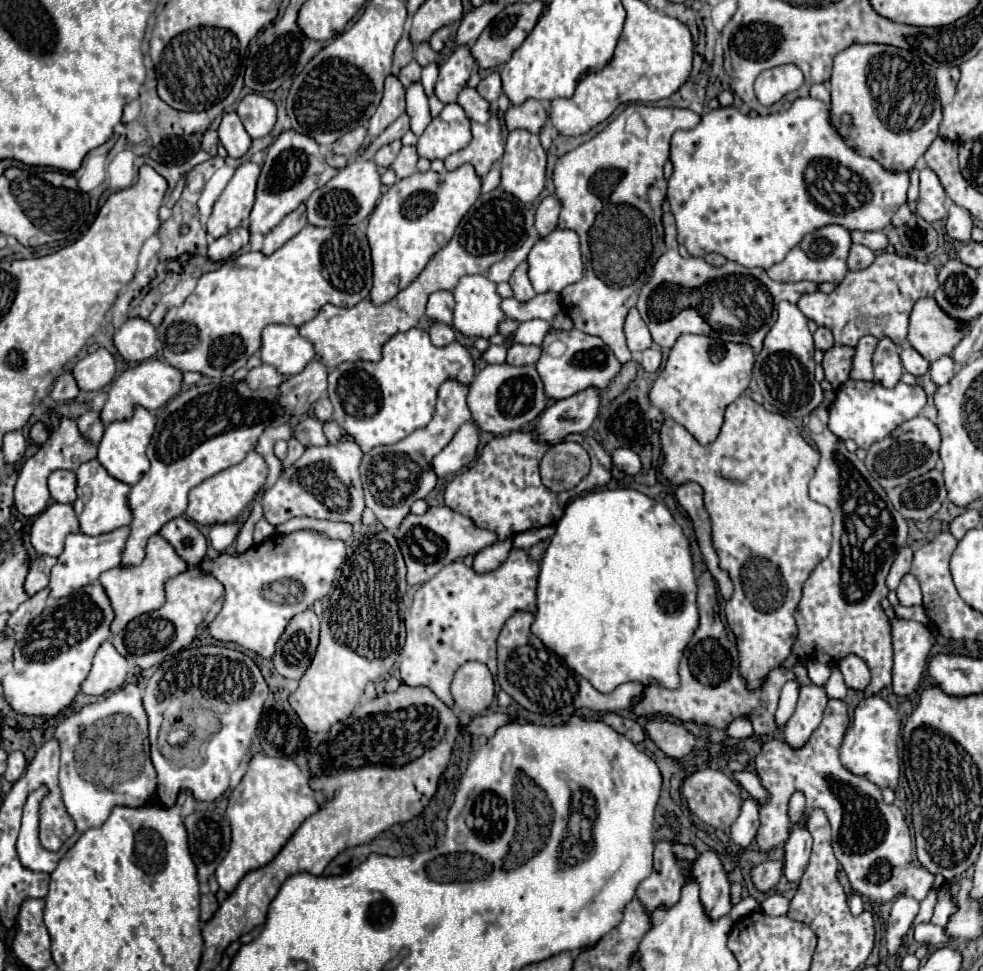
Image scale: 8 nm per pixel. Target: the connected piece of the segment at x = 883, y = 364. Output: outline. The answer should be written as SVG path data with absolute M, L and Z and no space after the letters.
M880 339L874 353L874 381L882 387L894 387L904 375L898 347L890 339Z

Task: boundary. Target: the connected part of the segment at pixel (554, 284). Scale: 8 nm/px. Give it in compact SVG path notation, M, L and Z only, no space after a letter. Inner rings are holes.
M556 229L554 233L542 237L528 255L528 275L536 293L560 293L564 287L576 283L584 275L582 255L580 255L580 239L570 229Z

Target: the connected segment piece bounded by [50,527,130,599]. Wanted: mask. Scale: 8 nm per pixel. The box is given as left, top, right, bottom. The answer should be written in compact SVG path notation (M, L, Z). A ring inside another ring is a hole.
M120 527L116 531L98 535L98 537L90 537L84 533L72 533L70 537L66 537L66 547L64 553L58 557L58 563L52 569L50 575L50 589L52 589L52 599L60 599L70 595L74 589L80 589L84 585L90 585L92 581L96 581L104 571L118 567L122 563L122 551L126 545L126 539L130 535L130 527Z

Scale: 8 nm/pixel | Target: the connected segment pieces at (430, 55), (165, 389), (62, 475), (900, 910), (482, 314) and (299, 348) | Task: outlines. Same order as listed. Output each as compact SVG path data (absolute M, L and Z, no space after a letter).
M422 43L416 47L416 61L420 67L426 67L428 63L434 63L436 61L436 53L430 49L428 43Z
M148 359L138 363L132 369L126 369L110 387L108 399L100 411L100 421L104 425L110 425L114 421L126 421L134 415L134 407L144 407L148 411L160 409L166 401L170 401L174 395L178 395L182 389L182 373L174 369L168 363L162 363L158 359Z
M54 471L48 477L48 489L54 501L74 503L76 501L76 473L74 471Z
M898 895L892 903L890 917L886 923L886 941L888 941L888 953L896 953L902 945L904 933L912 927L914 917L918 915L918 901L908 895Z
M466 275L458 281L454 289L454 329L458 329L466 337L484 337L490 339L498 333L498 323L506 319L504 311L500 309L502 297L496 291L496 283L490 281L486 275Z
M268 325L262 331L262 363L274 365L284 375L298 375L314 357L314 345L300 337L294 325Z

